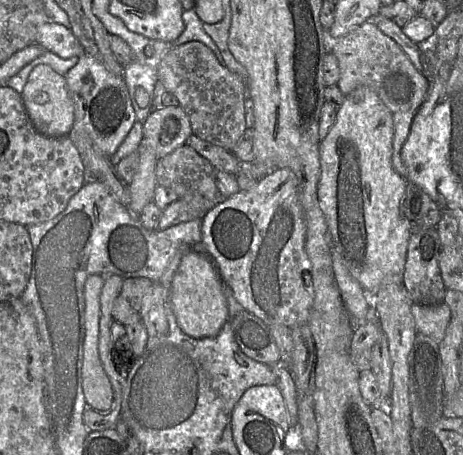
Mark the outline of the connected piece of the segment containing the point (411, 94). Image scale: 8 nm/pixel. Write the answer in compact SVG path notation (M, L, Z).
M372 20L341 37L329 36L329 53L338 60L340 78L337 85L345 96L359 86L366 86L373 90L391 111L394 127L392 164L394 170L406 178L407 169L401 158L402 146L410 133L417 111L426 99L428 79L414 66L399 44L381 31Z

